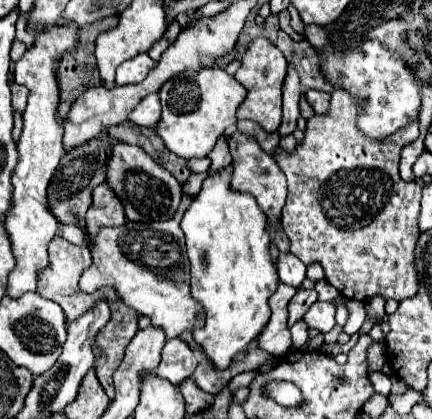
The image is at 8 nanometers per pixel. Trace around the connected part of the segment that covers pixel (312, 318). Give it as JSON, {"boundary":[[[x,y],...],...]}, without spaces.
{"boundary":[[[317,301],[305,313],[303,321],[309,327],[321,331],[321,333],[327,333],[327,331],[331,331],[335,327],[335,305],[333,303],[321,303],[321,301]]]}

